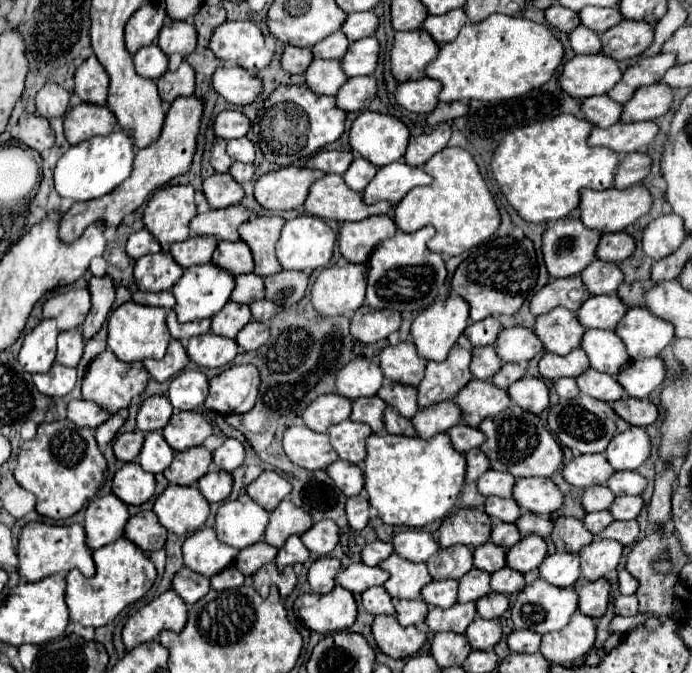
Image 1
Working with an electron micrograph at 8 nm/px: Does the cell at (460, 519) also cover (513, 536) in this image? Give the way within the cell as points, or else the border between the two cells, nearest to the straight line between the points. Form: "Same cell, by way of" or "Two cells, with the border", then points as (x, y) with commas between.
Two cells, with the border (490, 541), (491, 532), (495, 522)

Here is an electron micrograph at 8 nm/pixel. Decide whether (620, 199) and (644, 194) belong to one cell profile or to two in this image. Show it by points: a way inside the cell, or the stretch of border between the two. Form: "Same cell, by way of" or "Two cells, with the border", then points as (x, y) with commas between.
Same cell, by way of (632, 197)

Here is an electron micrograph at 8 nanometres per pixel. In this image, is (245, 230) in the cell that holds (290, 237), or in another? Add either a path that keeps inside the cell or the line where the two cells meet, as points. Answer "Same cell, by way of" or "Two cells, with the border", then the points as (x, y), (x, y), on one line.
Two cells, with the border (283, 268), (276, 257), (276, 245), (279, 241), (283, 226), (285, 225), (286, 221)

